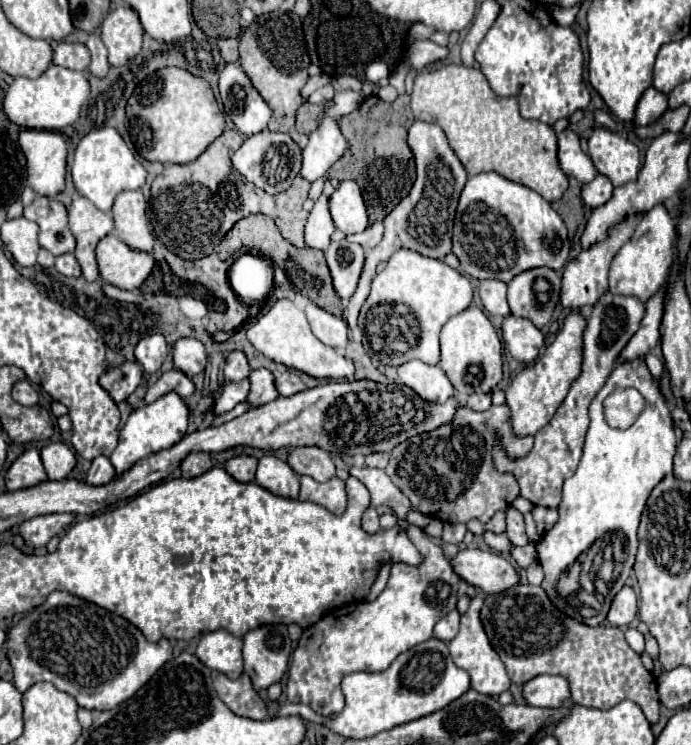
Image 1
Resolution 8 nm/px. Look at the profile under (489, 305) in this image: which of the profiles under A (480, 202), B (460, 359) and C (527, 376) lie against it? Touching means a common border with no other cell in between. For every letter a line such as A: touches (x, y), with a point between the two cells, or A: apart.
A: touches (493, 279)
B: touches (484, 311)
C: apart

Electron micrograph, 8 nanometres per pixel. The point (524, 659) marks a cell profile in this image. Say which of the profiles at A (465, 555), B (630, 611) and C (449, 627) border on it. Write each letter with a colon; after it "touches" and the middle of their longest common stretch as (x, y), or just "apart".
A: touches (501, 590)
B: touches (614, 625)
C: apart

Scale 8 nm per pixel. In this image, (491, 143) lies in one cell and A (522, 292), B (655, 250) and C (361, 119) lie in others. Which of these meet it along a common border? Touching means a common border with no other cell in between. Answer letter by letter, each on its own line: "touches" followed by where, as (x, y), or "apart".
A: apart
B: apart
C: touches (410, 107)

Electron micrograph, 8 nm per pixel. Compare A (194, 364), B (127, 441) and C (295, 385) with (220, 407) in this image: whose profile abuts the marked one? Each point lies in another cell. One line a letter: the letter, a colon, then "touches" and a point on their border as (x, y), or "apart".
A: apart
B: apart
C: apart

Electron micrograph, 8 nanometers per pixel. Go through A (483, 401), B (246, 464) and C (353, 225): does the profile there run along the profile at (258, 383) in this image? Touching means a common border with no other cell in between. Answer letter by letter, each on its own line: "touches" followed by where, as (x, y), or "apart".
A: apart
B: apart
C: apart

